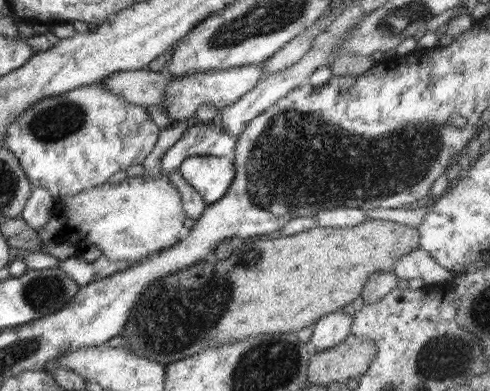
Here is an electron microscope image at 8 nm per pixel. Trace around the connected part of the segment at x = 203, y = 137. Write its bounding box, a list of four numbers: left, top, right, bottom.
[161,122,237,174]

